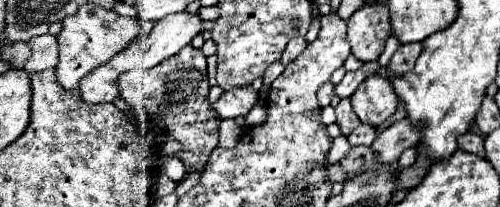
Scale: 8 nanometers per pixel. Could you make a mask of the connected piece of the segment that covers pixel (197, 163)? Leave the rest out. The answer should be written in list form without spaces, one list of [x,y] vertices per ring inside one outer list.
[[[189,45],[153,69],[147,71],[133,69],[119,75],[119,91],[121,97],[133,107],[137,117],[153,113],[167,117],[169,133],[183,145],[183,151],[177,153],[177,157],[183,159],[187,169],[197,171],[207,163],[211,151],[217,147],[219,117],[215,115],[215,111],[209,109],[207,103],[209,81],[205,55],[201,53],[201,49]]]

